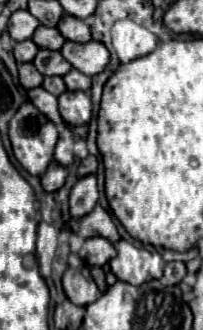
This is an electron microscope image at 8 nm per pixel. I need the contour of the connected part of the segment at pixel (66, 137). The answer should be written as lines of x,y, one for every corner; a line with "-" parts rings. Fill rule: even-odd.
66,127
66,129
62,129
60,139
58,139
58,143
56,143
56,149
54,149
54,159
56,159
60,165
64,165
64,167
68,167
68,165
72,163
72,159
74,159
72,145
74,145
74,137
72,137
70,129

